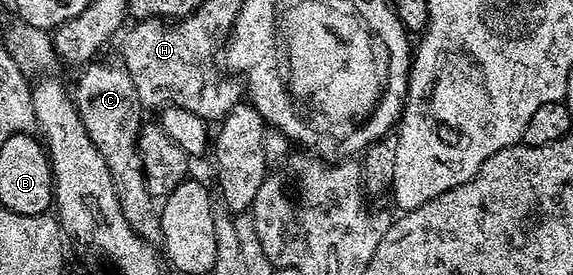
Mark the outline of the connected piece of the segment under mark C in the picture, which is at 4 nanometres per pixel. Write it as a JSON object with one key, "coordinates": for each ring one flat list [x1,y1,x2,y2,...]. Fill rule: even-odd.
{"coordinates":[[92,61,82,67,83,75,80,76,75,90,73,86,75,106,85,124,85,132,89,132,89,140,93,140,97,152,101,152,109,168,109,174,113,176,115,191,125,212,125,220,129,220,131,227,146,242,162,243,160,207,156,198,149,192,143,175,143,162,139,159,139,130,145,124,144,104,137,96,137,88,133,88,129,72,122,64,110,66,107,62,99,61]]}

